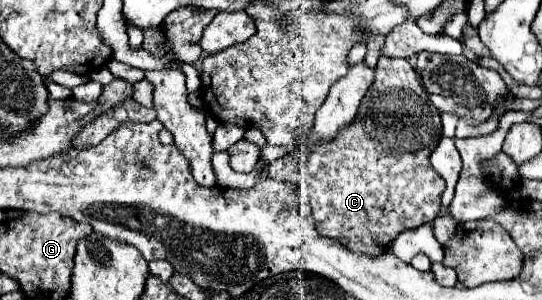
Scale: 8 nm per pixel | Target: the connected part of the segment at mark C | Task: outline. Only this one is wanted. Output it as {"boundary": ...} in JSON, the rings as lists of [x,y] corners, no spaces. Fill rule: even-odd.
{"boundary":[[[381,56],[375,68],[375,82],[359,104],[355,120],[337,132],[329,142],[321,142],[309,152],[289,152],[269,164],[267,174],[277,180],[289,180],[309,190],[309,204],[315,226],[321,236],[339,240],[345,248],[365,256],[379,256],[403,232],[431,222],[441,208],[445,180],[431,166],[429,156],[441,140],[441,120],[435,106],[429,104],[425,90],[417,80],[417,72],[405,58]]]}

